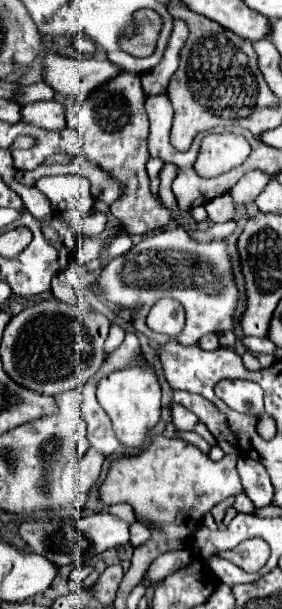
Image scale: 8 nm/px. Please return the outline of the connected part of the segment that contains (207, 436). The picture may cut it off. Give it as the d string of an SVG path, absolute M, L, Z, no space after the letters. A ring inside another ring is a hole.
M172 402L172 424L178 428L178 430L190 430L190 432L196 432L196 434L200 434L210 446L214 446L216 442L214 442L214 436L208 432L208 428L206 428L206 424L204 422L200 422L198 420L198 416L192 412L192 410L188 410L186 406L182 406L182 404L176 404L176 402Z

